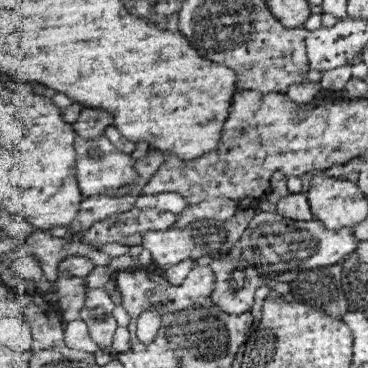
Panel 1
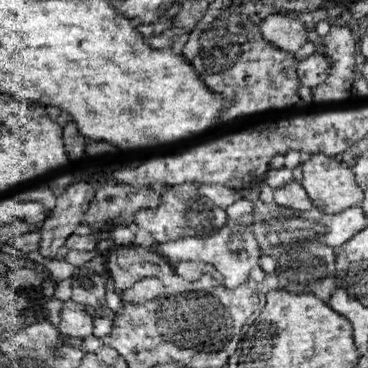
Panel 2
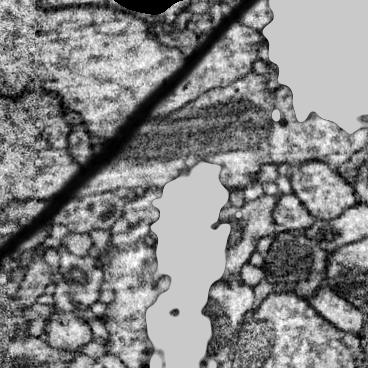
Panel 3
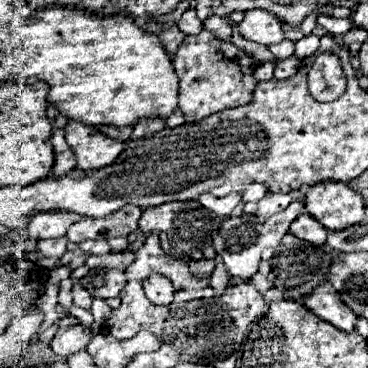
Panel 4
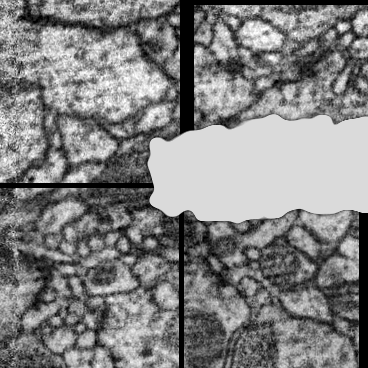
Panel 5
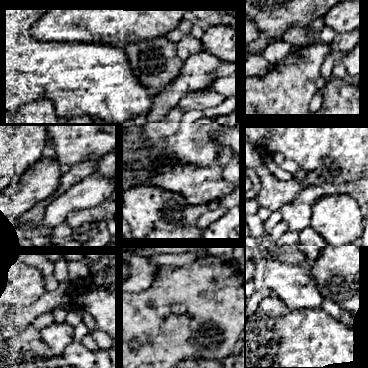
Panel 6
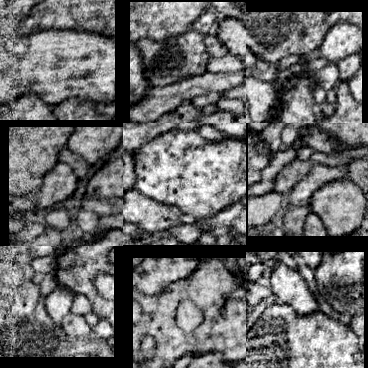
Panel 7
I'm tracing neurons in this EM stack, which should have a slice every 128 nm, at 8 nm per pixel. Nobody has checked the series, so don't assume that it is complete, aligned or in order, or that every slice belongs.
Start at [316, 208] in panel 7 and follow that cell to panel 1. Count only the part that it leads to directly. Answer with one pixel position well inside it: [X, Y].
[337, 203]

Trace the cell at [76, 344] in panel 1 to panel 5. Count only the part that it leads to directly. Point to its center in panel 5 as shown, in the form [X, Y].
[64, 338]

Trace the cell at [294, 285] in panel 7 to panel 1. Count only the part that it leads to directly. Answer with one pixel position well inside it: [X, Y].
[367, 343]

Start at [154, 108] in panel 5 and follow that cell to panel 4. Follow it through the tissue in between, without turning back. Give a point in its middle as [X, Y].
[144, 128]

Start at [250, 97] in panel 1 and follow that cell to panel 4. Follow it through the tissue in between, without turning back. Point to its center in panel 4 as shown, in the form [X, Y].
[284, 136]

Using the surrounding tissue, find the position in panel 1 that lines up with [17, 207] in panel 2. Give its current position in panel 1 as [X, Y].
[22, 224]

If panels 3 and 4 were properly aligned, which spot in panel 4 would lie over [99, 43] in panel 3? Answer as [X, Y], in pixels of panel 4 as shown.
[85, 30]

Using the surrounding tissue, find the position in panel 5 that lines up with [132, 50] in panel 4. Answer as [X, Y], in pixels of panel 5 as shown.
[127, 48]

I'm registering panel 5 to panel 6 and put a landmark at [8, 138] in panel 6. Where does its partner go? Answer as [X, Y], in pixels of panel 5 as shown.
[11, 133]

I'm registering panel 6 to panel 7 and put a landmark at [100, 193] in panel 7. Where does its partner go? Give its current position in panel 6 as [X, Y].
[83, 192]

